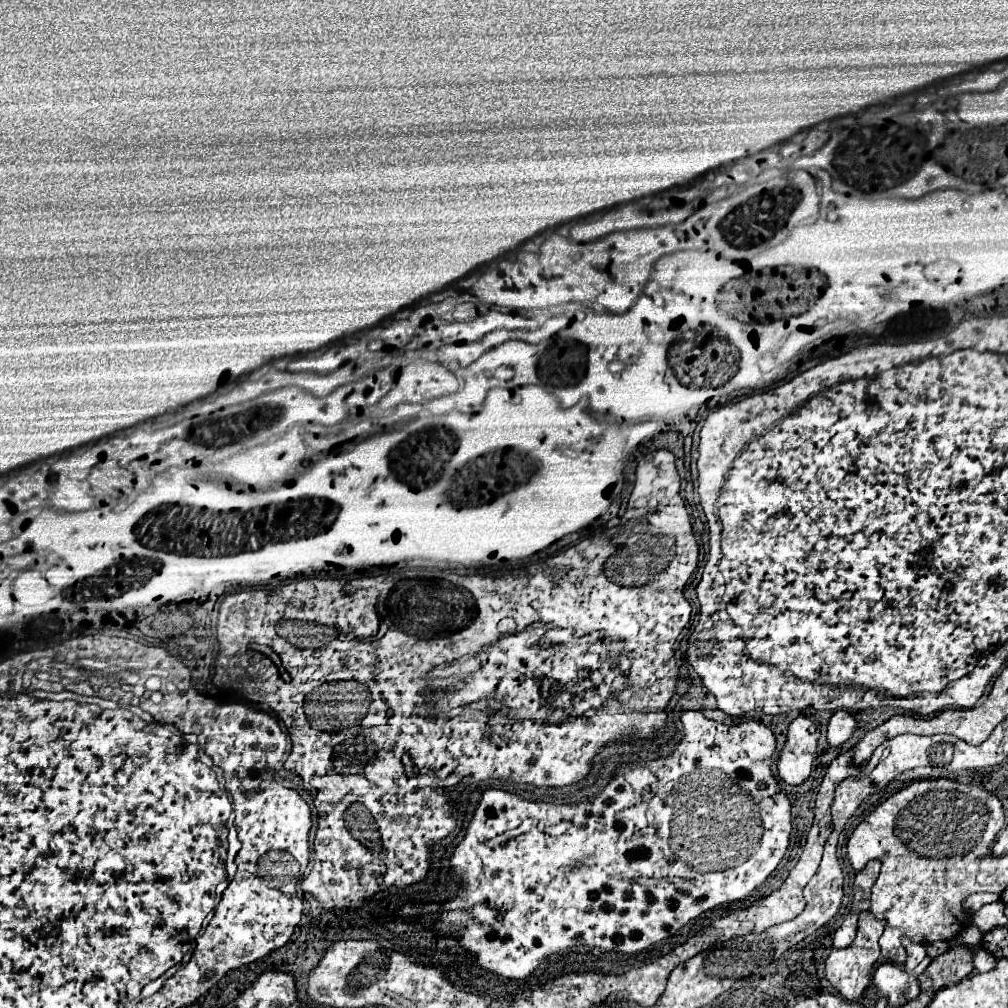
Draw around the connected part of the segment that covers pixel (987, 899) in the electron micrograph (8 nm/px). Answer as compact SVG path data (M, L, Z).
M975 893L967 897L963 903L963 908L968 913L973 913L980 909L983 905L992 903L1000 898L1000 895L995 893Z

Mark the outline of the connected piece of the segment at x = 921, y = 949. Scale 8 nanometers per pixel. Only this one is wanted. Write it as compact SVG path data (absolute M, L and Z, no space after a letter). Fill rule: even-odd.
M902 937L902 945L906 949L906 963L904 963L904 967L908 971L914 971L914 967L926 957L926 945L924 943L912 943L906 937Z

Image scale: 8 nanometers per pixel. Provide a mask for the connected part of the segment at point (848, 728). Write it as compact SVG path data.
M836 711L828 723L828 743L838 747L844 745L856 731L856 719L848 711Z

